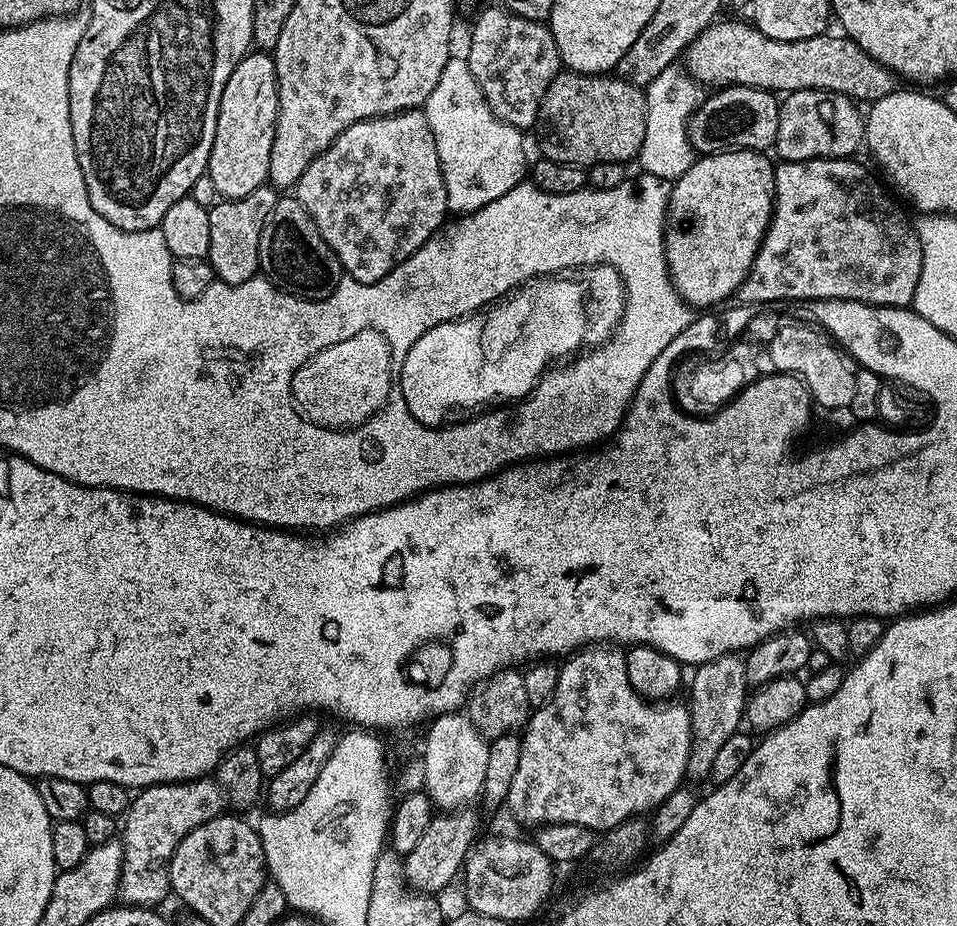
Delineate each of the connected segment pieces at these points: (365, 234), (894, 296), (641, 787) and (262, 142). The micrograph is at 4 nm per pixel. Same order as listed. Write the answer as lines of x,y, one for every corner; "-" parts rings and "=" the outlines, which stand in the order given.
420,110
396,112
393,116
375,116
372,120
359,120
354,122
354,126
342,130
342,134
338,134
338,138
334,138
332,145
322,154
318,154
318,158
314,158
314,162
310,162
310,166
306,166
302,178
298,178
298,182
294,186
294,195
296,201
306,210
306,214
310,214
314,226
318,226
318,234
322,234
326,246
330,246
330,250
334,250
341,269
351,279
363,284
378,282
383,276
390,274
390,270
394,270
402,262
406,262
406,258
410,258
410,254
417,252
445,224
446,217
449,215
446,182
442,178
442,166
438,162
438,146
434,146
434,130
430,130
430,122
426,122
423,111
=
845,158
843,160
803,160
802,162
786,160
775,165
776,173
774,174
774,194
776,195
776,198
772,202
772,220
768,224
768,229
764,232
760,248
756,251
756,257
752,259
752,265
748,268
748,274
744,277
744,281
741,282
738,289
739,299
743,301
743,303
769,304
775,300
853,300
854,302
862,302
863,304
876,304
880,308
906,308
911,305
912,299
914,298
914,290
918,286
918,274
922,274
922,246
920,245
920,239
916,233
913,221
911,219
908,221
907,218
904,217
903,210
895,204
897,201
893,199
891,195
888,197
887,194
884,193
885,185
881,183
879,179
876,181
858,161
859,159
856,158
=
589,646
582,648
571,653
563,663
559,665
558,690
554,690
554,698
550,698
550,702
546,702
541,708
535,709
522,729
520,736
522,754
518,754
518,770
514,770
514,778
510,782
506,808
509,808
522,823
532,824
531,826
600,820
601,829
604,830
618,826
623,820
639,817
647,808
647,812
655,810
686,780
686,762
690,758
690,742
692,741
692,713
689,705
679,704
679,699
676,698
653,702
639,696
634,686
630,686
630,678
626,674
624,652
619,647
=
252,50
238,62
234,74
222,90
214,146
206,174
213,180
220,197
226,200
246,198
250,190
269,183
270,150
274,150
274,130
278,118
276,61
267,51

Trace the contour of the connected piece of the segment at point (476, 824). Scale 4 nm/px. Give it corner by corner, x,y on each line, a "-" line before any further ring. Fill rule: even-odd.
475,807
444,810
433,815
430,826
426,826
418,846
404,856
404,877
417,892
440,894
440,891
461,875
464,861
477,843
476,831
480,828
480,816

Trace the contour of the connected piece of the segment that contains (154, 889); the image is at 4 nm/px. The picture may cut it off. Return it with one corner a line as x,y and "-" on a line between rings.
212,778
179,780
177,784
152,784
137,791
122,820
124,861
119,899
128,906
150,909
169,899
168,863
172,861
174,850
190,829
210,822
225,808
224,792

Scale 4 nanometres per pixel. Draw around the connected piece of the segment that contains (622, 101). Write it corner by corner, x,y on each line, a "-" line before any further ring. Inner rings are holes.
562,70
550,82
540,103
538,118
534,125
536,140
540,143
539,155
546,160
587,166
598,162
635,161
640,155
642,138
646,138
645,89
621,80
615,74
591,76
581,72

